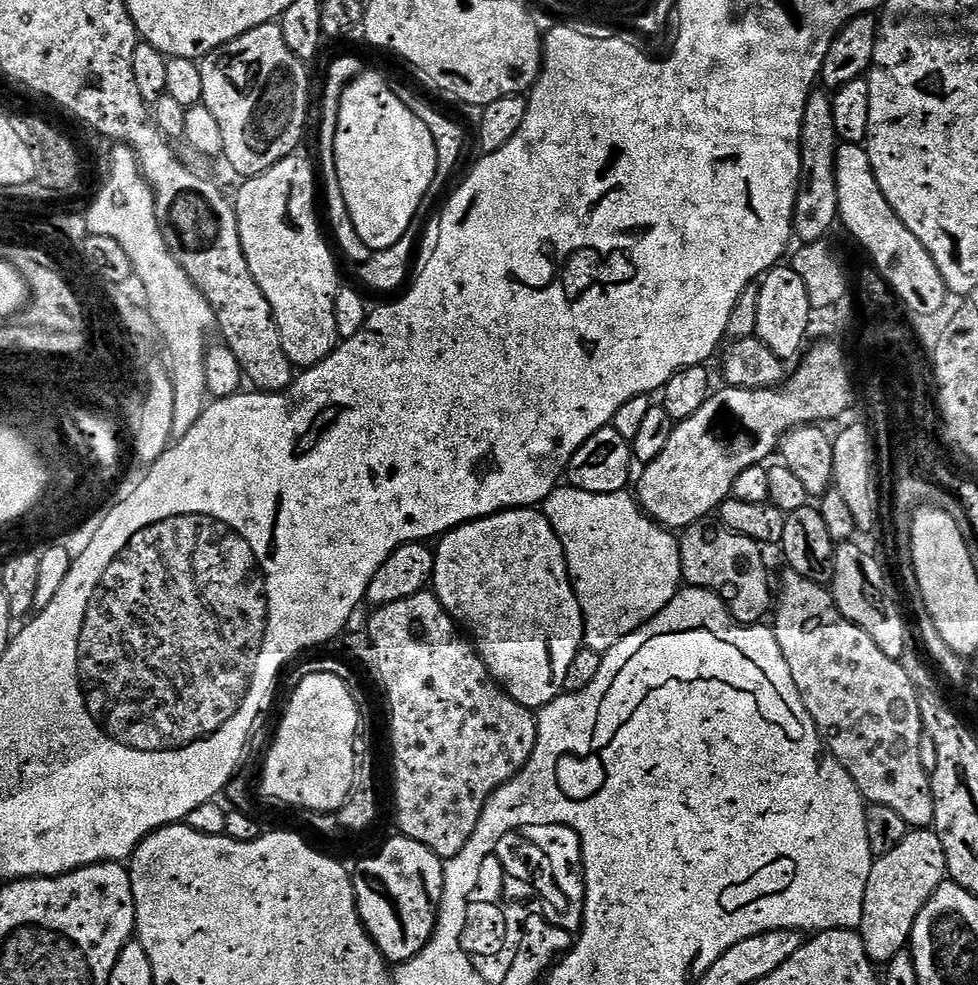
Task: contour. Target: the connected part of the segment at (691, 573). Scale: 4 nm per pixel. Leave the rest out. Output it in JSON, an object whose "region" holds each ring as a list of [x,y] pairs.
{"region":[[[712,518],[699,520],[683,529],[679,541],[685,585],[704,588],[720,597],[738,624],[759,624],[767,612],[769,615],[774,604],[774,588],[768,585],[765,549],[759,543]]]}

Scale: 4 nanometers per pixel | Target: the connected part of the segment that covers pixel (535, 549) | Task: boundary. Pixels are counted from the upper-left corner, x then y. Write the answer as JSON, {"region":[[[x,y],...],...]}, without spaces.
{"region":[[[527,507],[498,512],[494,516],[486,516],[482,520],[474,520],[470,524],[462,524],[459,528],[452,529],[451,532],[445,532],[437,544],[440,545],[435,545],[434,548],[436,569],[432,572],[431,583],[434,585],[436,597],[440,599],[444,609],[451,614],[452,619],[461,629],[467,632],[468,628],[469,633],[467,632],[467,635],[476,651],[480,653],[480,658],[488,668],[492,679],[508,695],[514,697],[522,706],[533,710],[546,707],[555,696],[564,692],[566,670],[570,670],[570,662],[574,662],[574,654],[578,654],[584,644],[584,615],[580,609],[578,598],[572,589],[572,579],[568,573],[568,563],[566,562],[566,554],[562,550],[562,542],[558,538],[558,534],[554,534],[554,530],[545,518],[543,511]]]}

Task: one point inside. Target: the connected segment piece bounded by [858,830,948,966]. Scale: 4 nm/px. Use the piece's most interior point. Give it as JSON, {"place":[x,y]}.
{"place":[900,883]}

